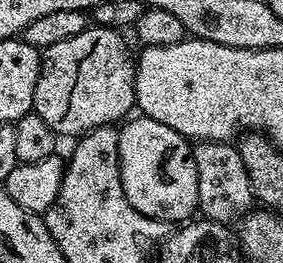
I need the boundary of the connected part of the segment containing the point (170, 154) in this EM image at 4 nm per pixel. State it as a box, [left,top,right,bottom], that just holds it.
[118,116,199,224]

